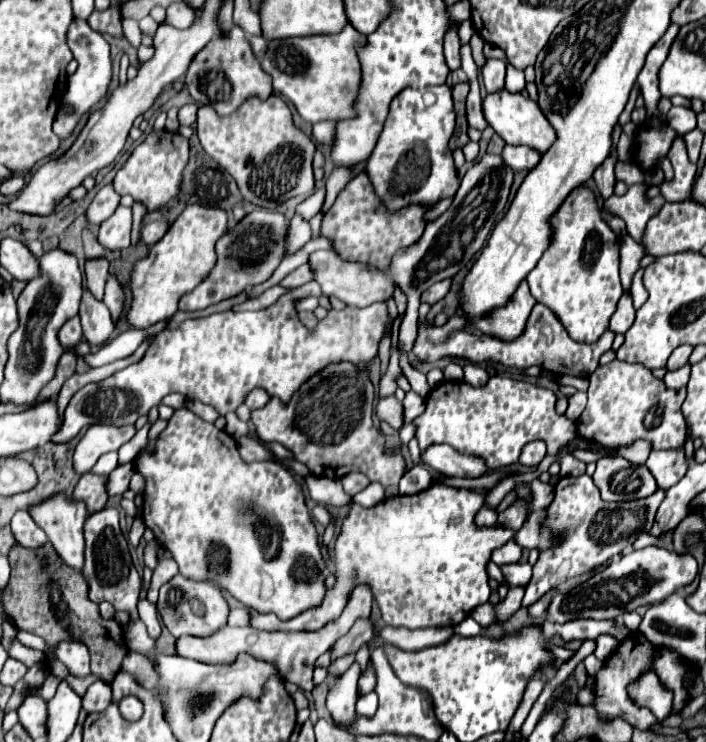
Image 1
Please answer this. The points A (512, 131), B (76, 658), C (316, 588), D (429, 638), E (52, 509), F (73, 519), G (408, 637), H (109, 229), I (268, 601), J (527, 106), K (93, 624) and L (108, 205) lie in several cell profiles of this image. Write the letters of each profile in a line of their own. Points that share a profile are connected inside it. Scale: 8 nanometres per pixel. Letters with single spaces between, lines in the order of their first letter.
A J
B
C I
D G
E F
H
K
L

